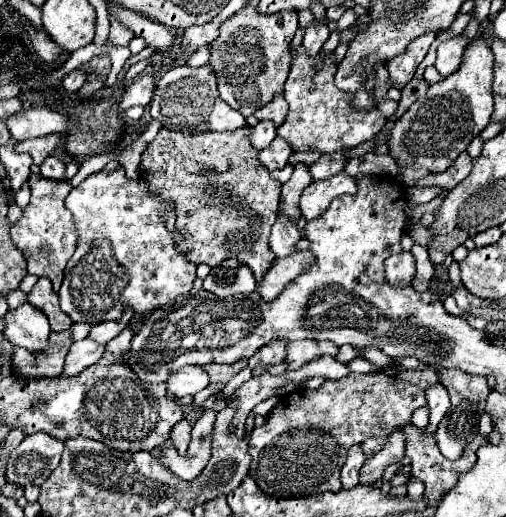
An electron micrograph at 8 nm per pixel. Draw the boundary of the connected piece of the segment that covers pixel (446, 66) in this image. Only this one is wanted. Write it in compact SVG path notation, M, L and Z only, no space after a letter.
M455 37L455 39L445 41L445 43L439 45L435 69L437 69L443 77L451 75L451 73L457 69L457 63L459 63L459 59L461 59L461 51L465 49L465 43L469 43L469 41Z

